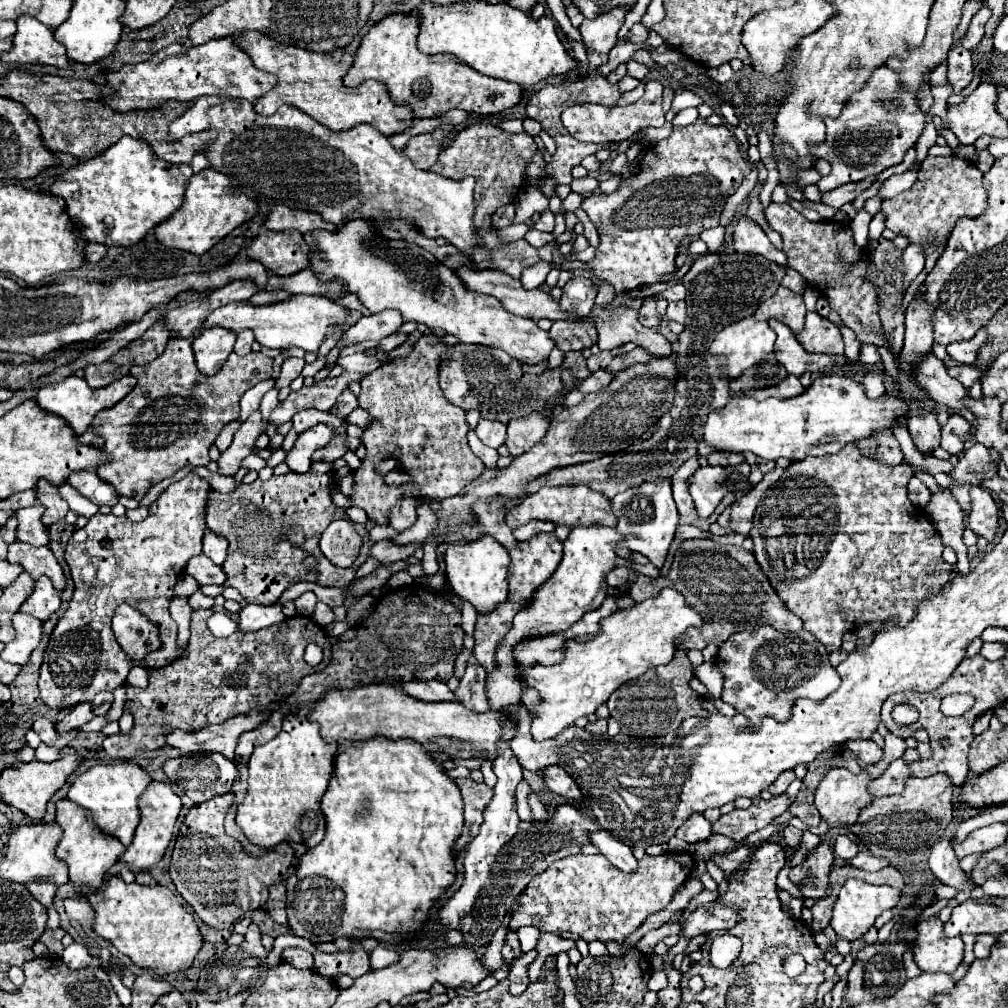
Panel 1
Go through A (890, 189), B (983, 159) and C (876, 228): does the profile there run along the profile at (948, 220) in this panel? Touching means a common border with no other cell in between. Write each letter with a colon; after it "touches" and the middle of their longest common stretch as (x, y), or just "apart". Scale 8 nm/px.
A: touches (908, 188)
B: touches (978, 168)
C: touches (885, 217)

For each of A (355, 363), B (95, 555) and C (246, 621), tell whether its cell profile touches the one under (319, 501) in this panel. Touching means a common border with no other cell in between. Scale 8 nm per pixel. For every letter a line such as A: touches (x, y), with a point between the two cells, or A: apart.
A: apart
B: touches (205, 508)
C: touches (262, 604)

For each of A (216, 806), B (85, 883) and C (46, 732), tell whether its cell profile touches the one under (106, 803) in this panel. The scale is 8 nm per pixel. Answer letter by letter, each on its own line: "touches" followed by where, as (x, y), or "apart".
A: apart
B: touches (95, 823)
C: apart

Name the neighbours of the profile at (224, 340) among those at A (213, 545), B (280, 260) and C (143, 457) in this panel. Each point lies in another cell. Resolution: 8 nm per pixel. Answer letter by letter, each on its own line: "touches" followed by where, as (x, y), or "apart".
A: apart
B: apart
C: touches (196, 362)

